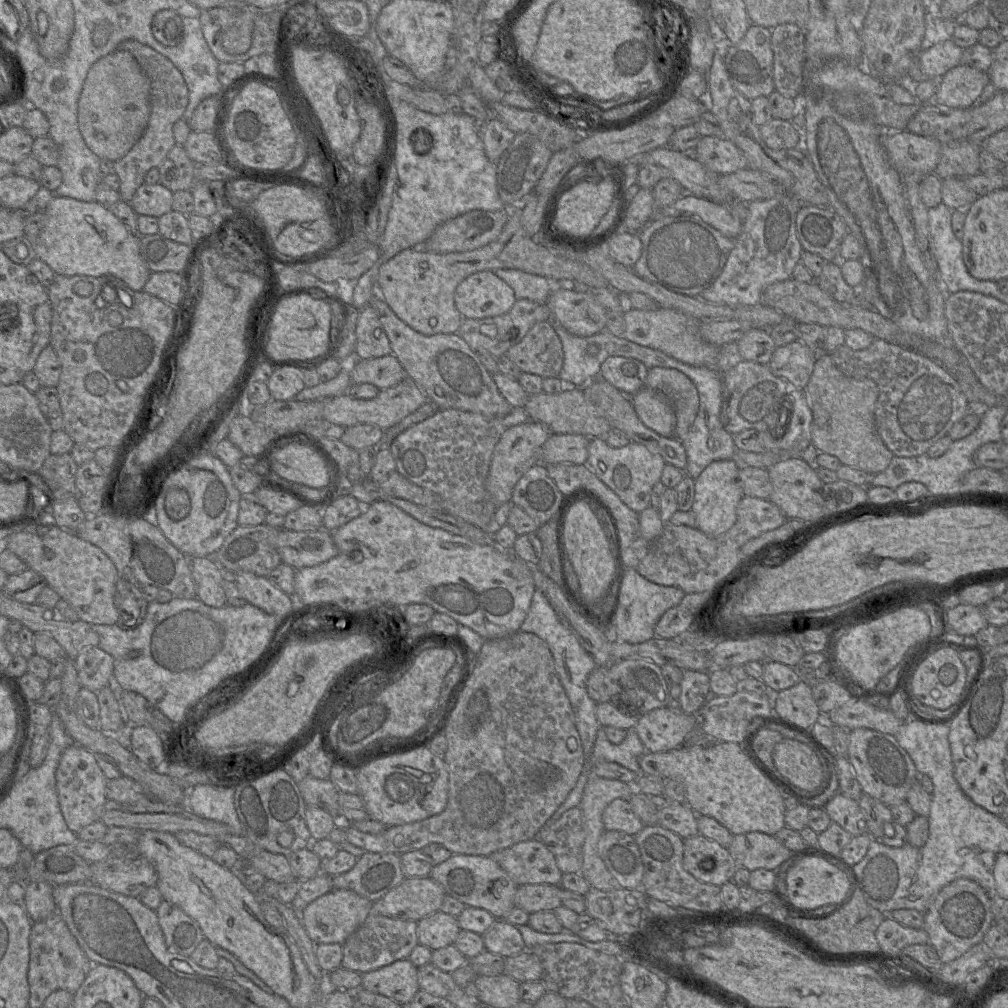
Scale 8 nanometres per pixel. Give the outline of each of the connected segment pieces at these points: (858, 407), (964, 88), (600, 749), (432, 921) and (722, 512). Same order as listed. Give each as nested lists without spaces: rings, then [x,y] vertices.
[[[825,352],[817,356],[805,390],[812,411],[811,443],[819,452],[836,456],[843,465],[863,470],[871,476],[888,467],[894,454],[876,429],[875,405],[879,389],[873,380],[846,376],[836,367],[830,353]]]
[[[959,64],[939,79],[934,102],[956,109],[971,108],[979,102],[988,81],[987,73]]]
[[[600,725],[593,749],[595,760],[617,763],[640,776],[643,773],[639,758],[647,752],[635,729],[628,729],[624,741],[615,745],[608,740],[604,727]]]
[[[441,910],[417,922],[418,943],[432,951],[454,945],[461,928],[456,917]]]
[[[736,458],[711,462],[694,480],[694,499],[691,510],[696,516],[697,528],[709,537],[727,532],[736,522],[736,509],[744,496],[739,479],[740,463]]]

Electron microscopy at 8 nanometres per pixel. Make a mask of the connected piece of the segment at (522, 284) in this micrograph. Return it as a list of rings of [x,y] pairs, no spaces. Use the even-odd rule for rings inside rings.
[[[496,269],[494,272],[514,290],[516,300],[528,299],[537,304],[545,304],[553,292],[568,284],[517,269]]]

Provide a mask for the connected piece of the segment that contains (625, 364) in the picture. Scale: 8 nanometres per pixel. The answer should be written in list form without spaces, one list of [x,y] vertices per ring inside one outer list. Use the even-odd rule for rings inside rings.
[[[610,356],[601,365],[600,376],[627,396],[644,387],[648,368],[634,358]]]

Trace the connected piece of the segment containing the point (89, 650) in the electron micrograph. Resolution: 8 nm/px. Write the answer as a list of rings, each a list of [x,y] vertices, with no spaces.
[[[87,647],[74,658],[79,683],[93,692],[113,683],[114,660],[97,647]]]

